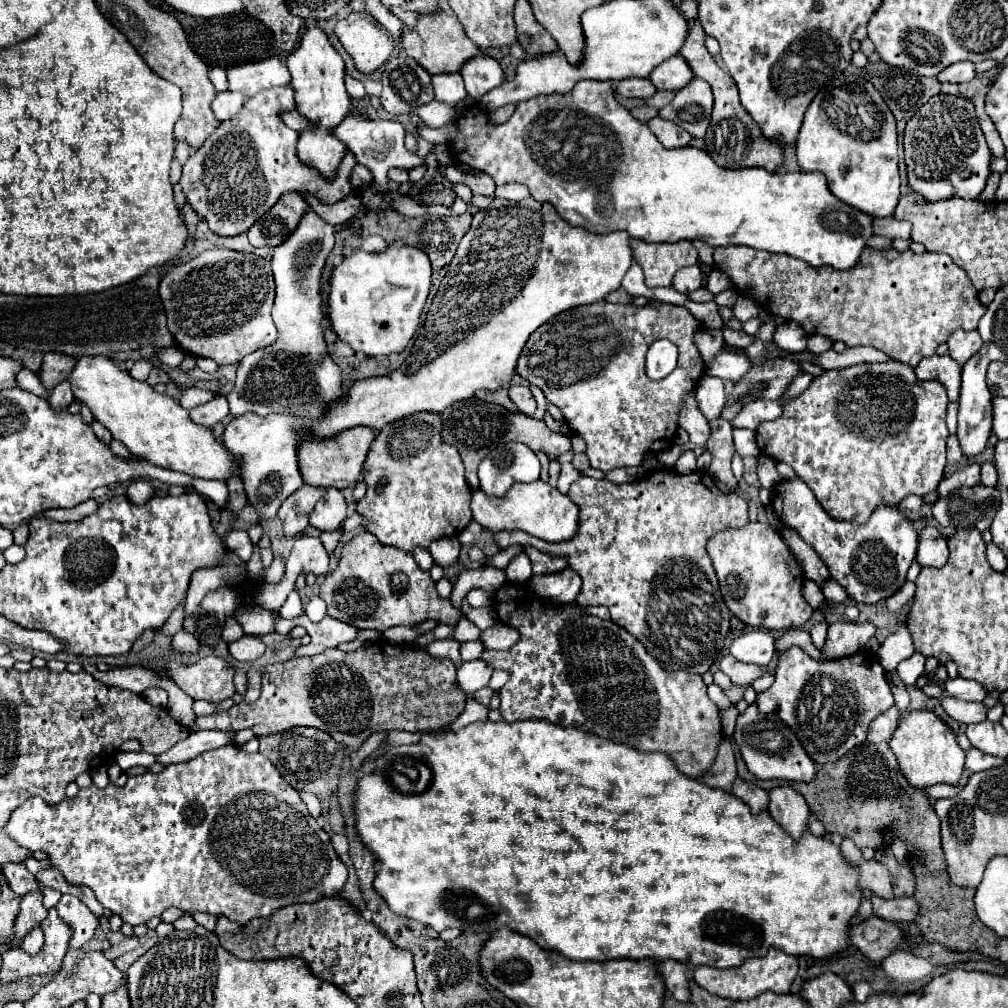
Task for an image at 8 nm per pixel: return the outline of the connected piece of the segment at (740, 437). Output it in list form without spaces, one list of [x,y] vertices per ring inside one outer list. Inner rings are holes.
[[[737,428],[733,430],[733,438],[735,438],[735,450],[741,458],[757,458],[759,456],[759,448],[755,442],[755,432],[747,430],[747,428]]]

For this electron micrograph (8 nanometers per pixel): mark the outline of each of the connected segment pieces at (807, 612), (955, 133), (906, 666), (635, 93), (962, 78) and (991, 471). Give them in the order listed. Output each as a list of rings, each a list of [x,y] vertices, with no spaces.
[[[747,522],[743,528],[719,532],[707,542],[707,554],[717,572],[723,600],[741,622],[765,630],[787,630],[803,626],[811,618],[813,608],[801,594],[803,570],[781,534],[769,524]]]
[[[935,94],[907,122],[903,144],[909,186],[929,202],[953,196],[977,200],[983,192],[991,174],[993,154],[985,142],[975,106],[969,98]]]
[[[915,652],[911,658],[903,660],[899,666],[897,666],[897,676],[901,678],[901,682],[905,686],[911,686],[915,684],[915,680],[923,674],[923,664],[925,664],[925,656]]]
[[[627,78],[621,80],[617,86],[619,94],[623,94],[625,98],[651,98],[655,94],[655,86],[649,78]]]
[[[957,62],[951,64],[951,68],[943,70],[943,74],[937,76],[939,82],[953,82],[953,84],[963,84],[963,82],[971,82],[975,78],[975,64],[973,62]]]
[[[993,462],[981,464],[981,484],[983,486],[995,486],[997,484],[997,470]]]

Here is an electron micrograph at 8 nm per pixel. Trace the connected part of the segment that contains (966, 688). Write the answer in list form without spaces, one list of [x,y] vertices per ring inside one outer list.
[[[959,676],[955,680],[947,680],[945,690],[949,692],[949,696],[965,702],[981,702],[987,696],[987,690],[981,684],[973,680],[963,680]]]

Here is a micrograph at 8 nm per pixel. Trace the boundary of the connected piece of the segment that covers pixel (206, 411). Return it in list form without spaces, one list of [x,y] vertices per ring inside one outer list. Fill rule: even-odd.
[[[223,396],[211,400],[209,404],[203,404],[203,406],[191,410],[191,418],[199,424],[205,424],[205,426],[215,426],[227,414],[229,414],[229,402]]]

